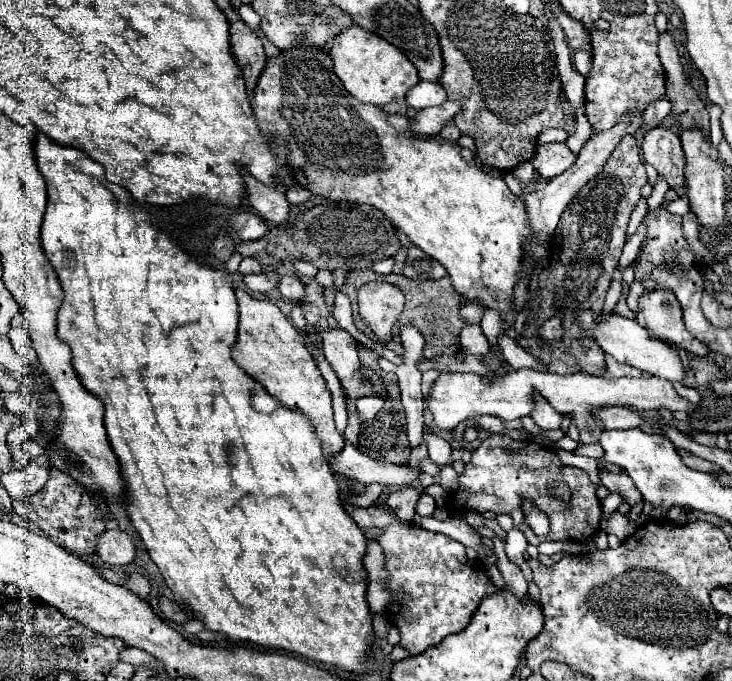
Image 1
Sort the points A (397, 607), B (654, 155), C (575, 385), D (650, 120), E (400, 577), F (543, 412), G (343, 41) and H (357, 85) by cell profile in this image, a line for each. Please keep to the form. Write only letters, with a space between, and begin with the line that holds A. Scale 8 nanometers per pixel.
A E
B
C
D
F
G H

